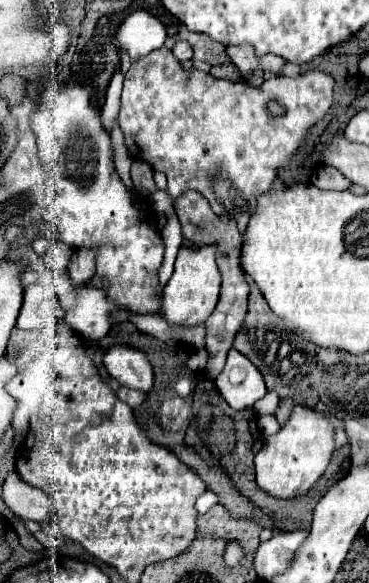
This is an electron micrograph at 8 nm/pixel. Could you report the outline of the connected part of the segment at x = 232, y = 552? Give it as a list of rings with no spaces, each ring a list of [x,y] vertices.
[[[229,542],[227,550],[225,550],[225,564],[227,564],[227,566],[235,566],[235,564],[241,562],[241,558],[243,558],[241,546],[239,546],[237,542]]]

